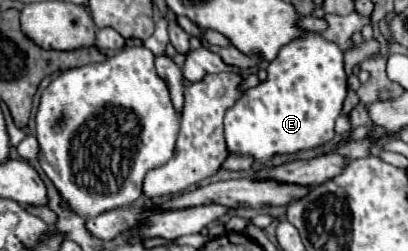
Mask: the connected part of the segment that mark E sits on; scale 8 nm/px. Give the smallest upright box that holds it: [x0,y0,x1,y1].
[225,32,347,162]

